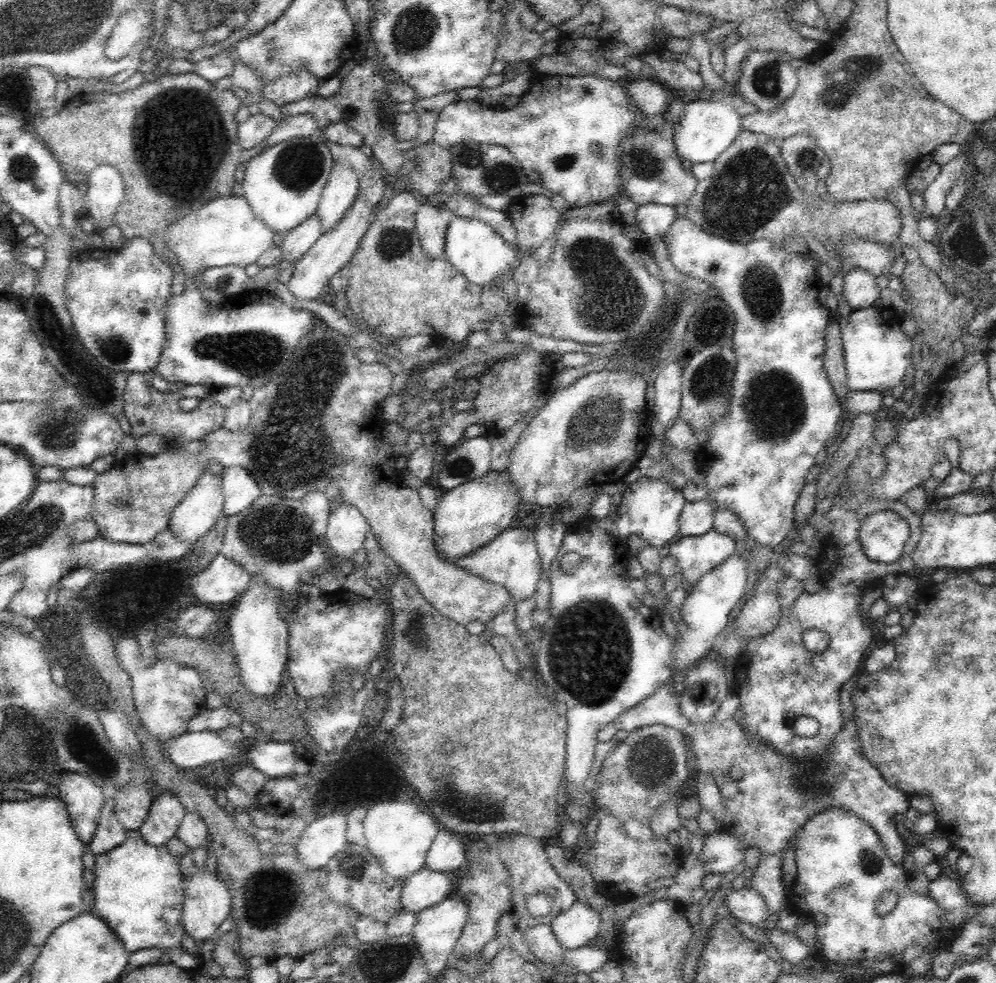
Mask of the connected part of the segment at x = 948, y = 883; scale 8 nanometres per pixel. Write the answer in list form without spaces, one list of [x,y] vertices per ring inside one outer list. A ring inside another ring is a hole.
[[[940,874],[929,884],[929,895],[944,911],[946,921],[952,925],[951,932],[964,922],[965,914],[970,910],[971,903],[967,899],[967,891],[962,888],[958,879]]]

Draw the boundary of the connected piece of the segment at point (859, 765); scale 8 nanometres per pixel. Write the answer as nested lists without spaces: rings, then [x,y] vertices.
[[[662,685],[654,694],[644,698],[640,704],[636,704],[635,707],[622,712],[614,720],[614,727],[631,733],[636,729],[647,726],[664,725],[679,730],[690,739],[691,749],[694,752],[694,756],[696,756],[696,768],[698,768],[698,771],[706,771],[708,775],[712,775],[712,779],[718,785],[720,796],[725,804],[720,830],[726,831],[726,833],[730,833],[734,837],[742,838],[742,841],[748,847],[756,846],[756,848],[760,849],[761,860],[751,877],[751,888],[762,896],[770,910],[780,911],[782,910],[782,905],[785,904],[786,894],[784,882],[782,882],[782,860],[788,840],[794,836],[797,830],[804,826],[807,820],[810,820],[818,812],[826,810],[826,808],[843,808],[866,820],[868,824],[871,824],[876,829],[892,862],[897,865],[903,864],[902,860],[904,860],[907,852],[904,842],[896,829],[894,816],[909,811],[909,798],[899,788],[888,784],[882,774],[866,758],[853,717],[850,717],[843,724],[841,731],[834,736],[832,744],[816,760],[808,762],[808,759],[792,760],[790,756],[782,756],[782,752],[776,752],[774,748],[768,748],[768,744],[764,743],[762,739],[748,734],[733,717],[733,714],[740,706],[735,689],[731,689],[726,695],[716,713],[715,719],[712,719],[712,722],[709,723],[696,724],[690,722],[681,713],[681,708],[677,701],[677,695],[672,690],[671,685]]]

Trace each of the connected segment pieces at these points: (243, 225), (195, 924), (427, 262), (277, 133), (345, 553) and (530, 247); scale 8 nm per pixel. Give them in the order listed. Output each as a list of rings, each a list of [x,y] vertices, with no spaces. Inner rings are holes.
[[[222,196],[172,220],[164,230],[164,241],[172,254],[176,255],[177,269],[193,278],[212,267],[246,268],[274,245],[274,235],[272,229],[254,215],[244,196]]]
[[[205,867],[192,875],[185,882],[185,897],[183,902],[182,924],[186,934],[200,945],[210,940],[210,937],[218,930],[222,921],[229,916],[232,897],[226,883],[218,878],[214,872],[206,871]]]
[[[407,188],[396,194],[385,208],[374,214],[359,247],[347,262],[350,279],[345,295],[348,308],[354,312],[358,320],[368,324],[368,330],[373,336],[402,338],[414,334],[427,334],[432,338],[432,345],[444,347],[447,339],[462,342],[475,331],[478,322],[491,320],[492,316],[481,305],[479,298],[482,287],[460,276],[448,259],[426,256],[418,233],[415,232],[415,214],[421,202],[422,198]]]
[[[313,114],[284,116],[274,127],[272,134],[262,142],[262,145],[270,148],[270,146],[284,144],[291,139],[308,139],[315,128],[317,124]]]
[[[345,501],[338,506],[335,510],[332,510],[329,515],[329,522],[327,523],[327,530],[325,533],[326,542],[335,555],[342,556],[344,561],[348,556],[352,556],[356,550],[362,548],[366,533],[369,530],[369,525],[366,523],[366,519],[360,513],[360,510]]]
[[[519,194],[506,210],[515,228],[515,246],[521,255],[536,250],[550,238],[561,220],[562,212],[552,207],[550,198],[540,194]]]

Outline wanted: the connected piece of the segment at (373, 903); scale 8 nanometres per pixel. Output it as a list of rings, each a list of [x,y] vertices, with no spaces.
[[[346,843],[325,866],[328,871],[327,895],[338,904],[347,904],[360,914],[371,916],[380,922],[388,922],[400,909],[400,894],[406,877],[388,875],[374,858],[367,845]]]

